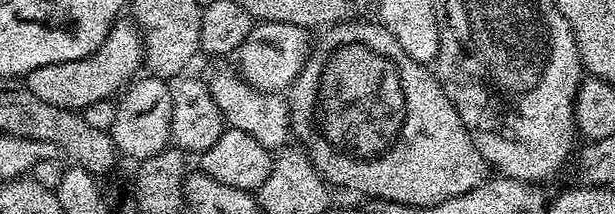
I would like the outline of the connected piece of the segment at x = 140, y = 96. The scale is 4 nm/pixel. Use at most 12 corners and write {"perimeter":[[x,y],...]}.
{"perimeter":[[138,77],[116,99],[113,143],[150,158],[170,145],[173,91]]}

